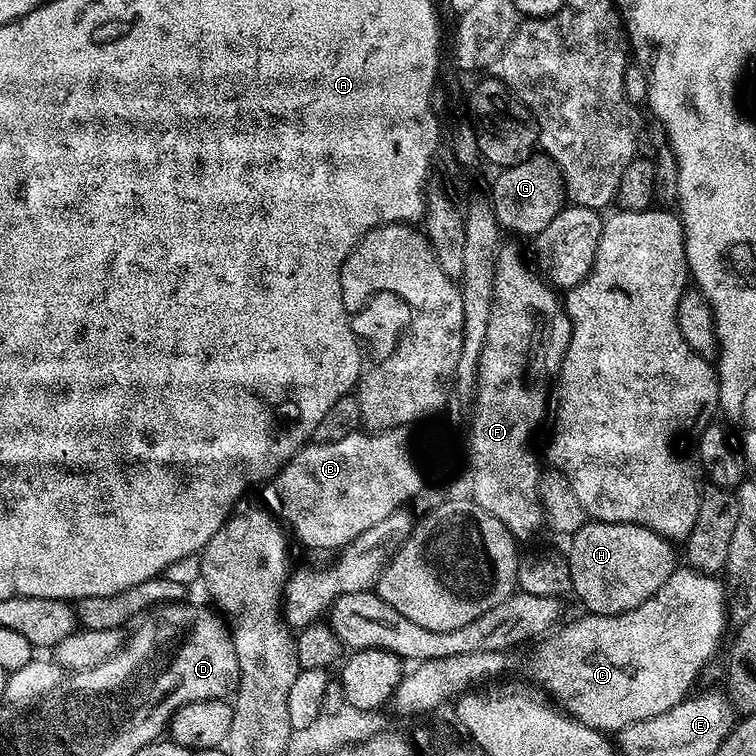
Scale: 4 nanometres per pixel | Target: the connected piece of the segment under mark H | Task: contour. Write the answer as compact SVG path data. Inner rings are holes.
M589 522L571 533L572 545L566 551L566 559L570 566L572 579L572 592L582 603L587 611L594 616L617 616L626 610L634 610L646 602L646 598L653 596L670 578L670 574L678 567L673 541L667 536L659 536L654 530L644 528L641 524L602 524Z

